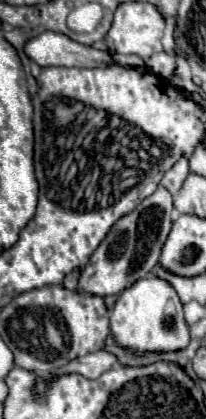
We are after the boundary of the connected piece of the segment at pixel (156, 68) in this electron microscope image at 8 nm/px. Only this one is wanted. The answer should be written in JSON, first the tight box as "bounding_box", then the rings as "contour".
{"bounding_box":[147,52,176,79],"contour":[[[161,52],[152,56],[147,62],[147,66],[151,68],[148,71],[160,76],[162,79],[167,79],[176,68],[176,60],[171,54]]]}

